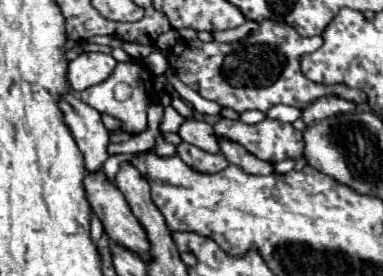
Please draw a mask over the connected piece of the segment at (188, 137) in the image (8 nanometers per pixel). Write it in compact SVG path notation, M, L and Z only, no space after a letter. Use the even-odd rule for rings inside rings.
M188 119L182 127L180 127L180 137L190 143L190 145L196 145L212 155L218 155L222 153L220 151L220 145L218 145L218 139L214 135L214 129L212 125L204 123L204 121L196 121L196 119Z

